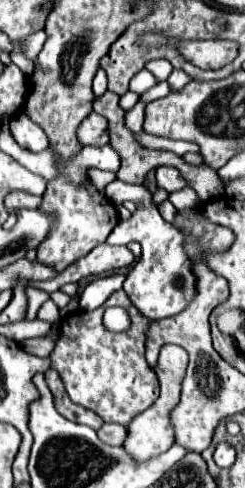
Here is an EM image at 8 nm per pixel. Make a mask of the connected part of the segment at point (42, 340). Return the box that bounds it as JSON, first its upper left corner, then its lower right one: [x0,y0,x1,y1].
[22,325,58,357]

